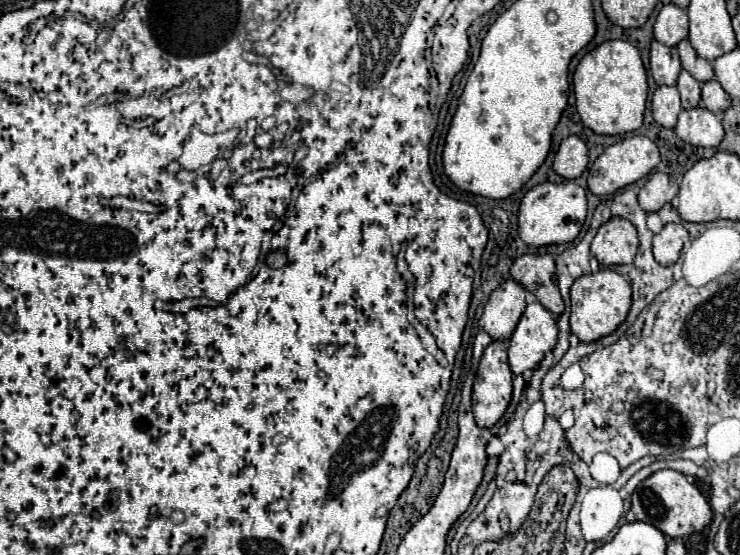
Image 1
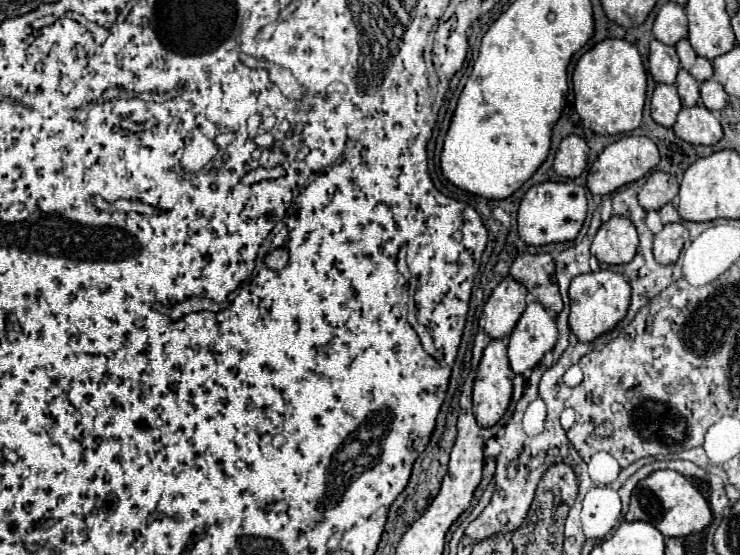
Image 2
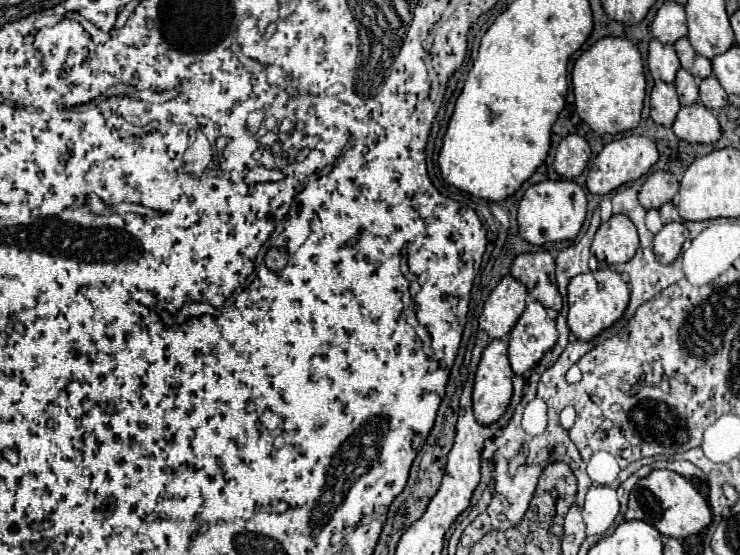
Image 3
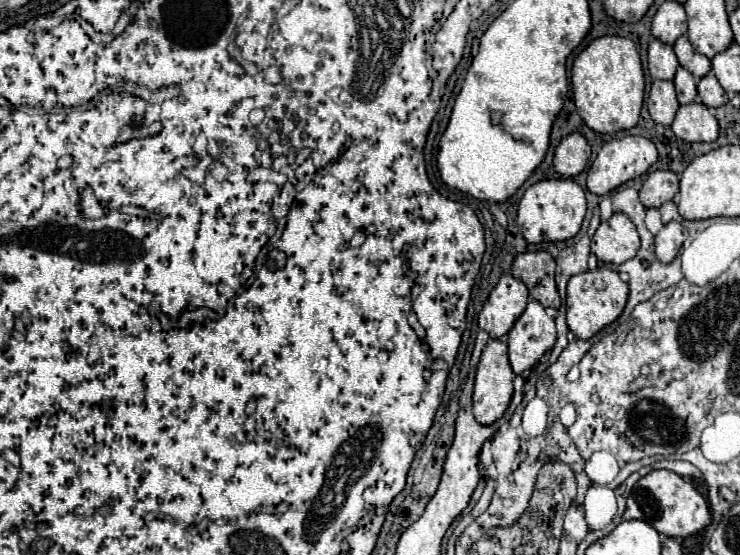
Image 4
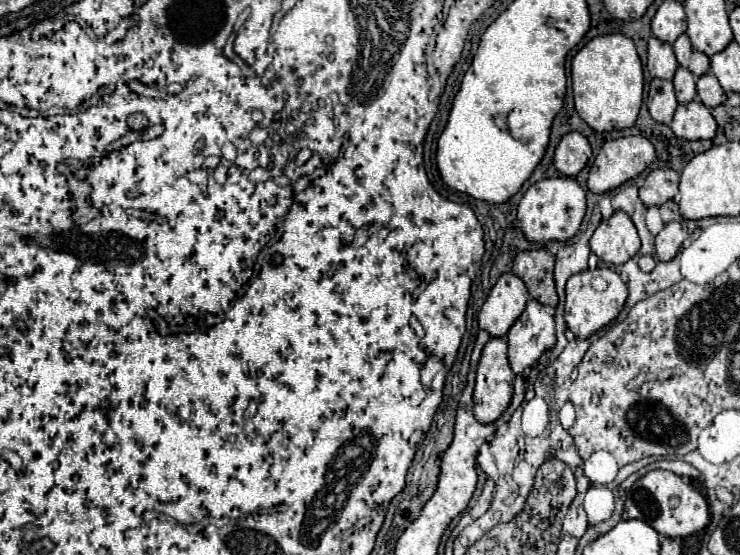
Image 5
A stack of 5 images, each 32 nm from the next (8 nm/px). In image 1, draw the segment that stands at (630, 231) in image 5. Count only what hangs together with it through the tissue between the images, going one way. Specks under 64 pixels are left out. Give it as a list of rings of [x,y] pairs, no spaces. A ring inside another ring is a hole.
[[[610,218],[592,240],[592,256],[604,264],[630,264],[638,252],[638,234],[630,220]]]

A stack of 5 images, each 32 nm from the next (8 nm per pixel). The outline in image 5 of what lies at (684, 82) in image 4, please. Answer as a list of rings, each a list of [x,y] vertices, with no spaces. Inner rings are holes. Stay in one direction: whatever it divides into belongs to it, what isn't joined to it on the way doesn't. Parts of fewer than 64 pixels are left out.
[[[678,68],[674,74],[674,90],[678,102],[692,102],[696,98],[696,78],[688,68]]]

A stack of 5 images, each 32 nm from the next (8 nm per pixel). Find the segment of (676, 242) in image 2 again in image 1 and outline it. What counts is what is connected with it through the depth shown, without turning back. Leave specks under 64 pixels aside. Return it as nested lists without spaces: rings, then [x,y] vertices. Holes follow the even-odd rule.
[[[666,224],[662,232],[654,236],[654,258],[662,266],[674,264],[686,240],[688,240],[688,230],[682,224]]]

